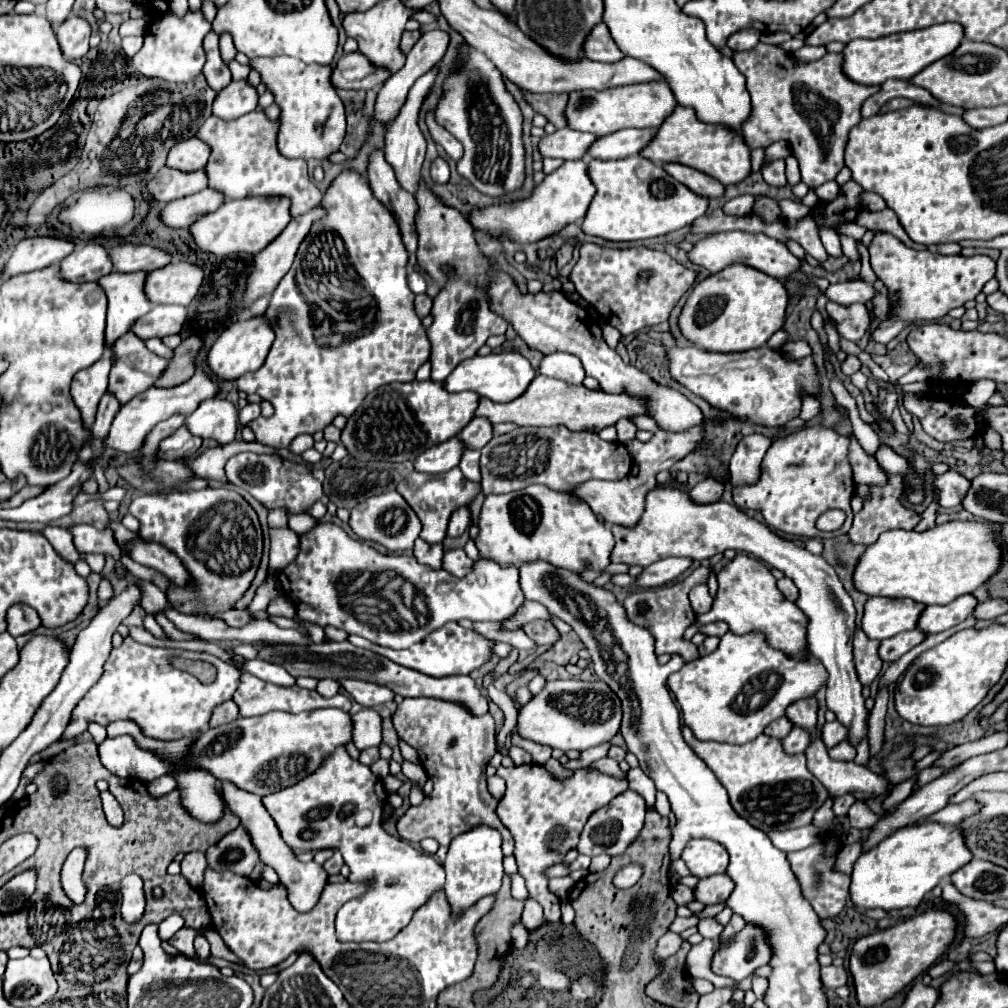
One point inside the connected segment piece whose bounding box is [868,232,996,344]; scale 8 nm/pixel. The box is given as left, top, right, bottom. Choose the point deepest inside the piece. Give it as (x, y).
(927, 285)

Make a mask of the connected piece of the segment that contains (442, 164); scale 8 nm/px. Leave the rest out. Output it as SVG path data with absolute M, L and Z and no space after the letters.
M436 158L430 166L430 176L436 184L446 184L450 178L450 170L448 170L448 162L442 158Z

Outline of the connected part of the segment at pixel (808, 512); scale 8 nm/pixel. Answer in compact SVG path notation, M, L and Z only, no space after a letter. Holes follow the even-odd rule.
M804 426L798 432L776 438L762 460L760 480L748 486L734 486L732 494L738 508L760 510L770 528L786 534L820 540L846 534L854 518L850 508L854 480L848 462L848 438L826 426ZM832 508L844 510L846 522L836 532L816 532L818 516Z

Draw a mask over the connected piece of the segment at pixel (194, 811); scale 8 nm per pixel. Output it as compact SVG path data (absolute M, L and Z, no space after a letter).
M204 770L176 772L184 808L202 822L218 822L224 814L222 800L216 792L216 780Z

